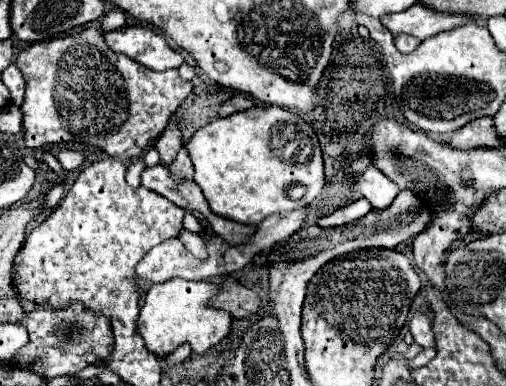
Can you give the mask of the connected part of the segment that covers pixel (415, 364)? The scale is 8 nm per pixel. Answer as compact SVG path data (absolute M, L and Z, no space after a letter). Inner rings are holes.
M426 348L426 350L422 350L414 360L410 360L408 364L410 364L410 368L420 368L420 366L424 366L426 362L430 362L434 356L436 356L436 348Z

